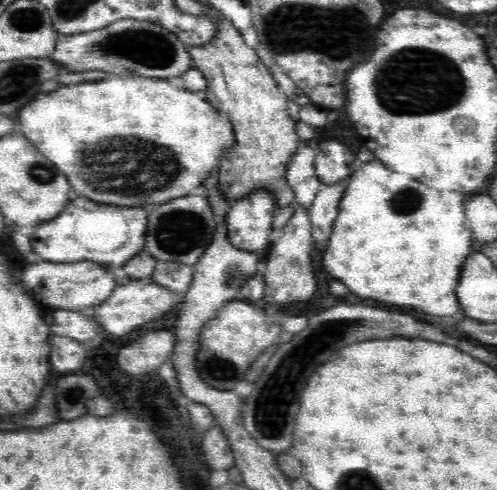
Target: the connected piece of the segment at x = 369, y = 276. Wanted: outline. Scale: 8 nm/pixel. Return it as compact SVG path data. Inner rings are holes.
M378 159L363 163L360 170L353 172L344 192L326 244L326 270L364 298L412 306L432 316L452 316L460 312L454 290L462 264L475 248L463 208L469 194L431 189L424 183L414 182L410 175L390 169Z

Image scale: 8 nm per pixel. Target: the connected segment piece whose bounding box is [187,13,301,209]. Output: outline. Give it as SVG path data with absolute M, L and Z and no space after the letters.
M220 13L220 28L215 25L215 36L211 42L202 46L190 46L187 48L193 58L193 67L196 68L208 82L208 90L202 92L202 96L220 113L226 113L230 117L231 128L234 129L234 146L226 150L217 167L219 187L224 191L225 198L233 204L238 199L258 190L259 187L269 187L276 198L277 208L294 205L295 192L289 185L286 171L288 164L296 154L300 146L300 137L296 134L296 122L290 119L286 109L288 97L278 87L273 74L268 70L268 65L257 51L248 48L244 44L244 38L234 26L234 23Z

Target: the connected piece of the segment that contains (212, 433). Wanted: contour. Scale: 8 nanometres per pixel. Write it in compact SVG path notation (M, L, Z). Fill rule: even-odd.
M219 426L204 432L201 448L211 470L228 470L235 466L234 453Z

